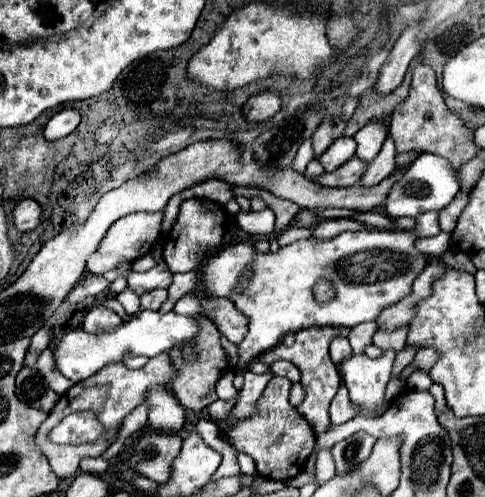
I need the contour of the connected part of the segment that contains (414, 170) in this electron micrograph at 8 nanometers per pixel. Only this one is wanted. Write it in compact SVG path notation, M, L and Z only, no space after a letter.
M421 154L405 172L405 176L393 186L391 194L387 196L385 202L385 210L391 218L401 218L401 216L417 216L429 210L443 210L459 192L459 182L453 174L453 170L449 170L449 162L441 156L433 156L433 154Z

